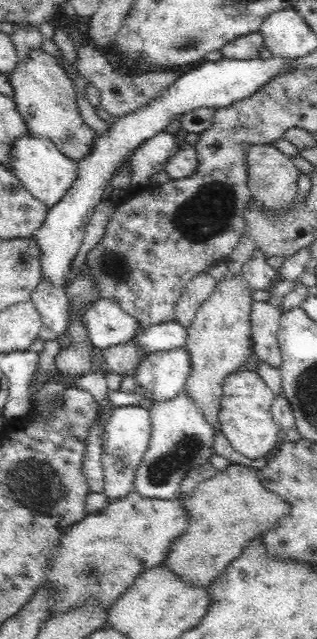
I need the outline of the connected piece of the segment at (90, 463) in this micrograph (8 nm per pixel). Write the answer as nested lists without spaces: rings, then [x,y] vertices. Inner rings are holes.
[[[97,419],[90,426],[82,458],[81,473],[89,487],[90,494],[103,494],[104,473],[102,470],[102,443],[99,440],[99,425]]]

